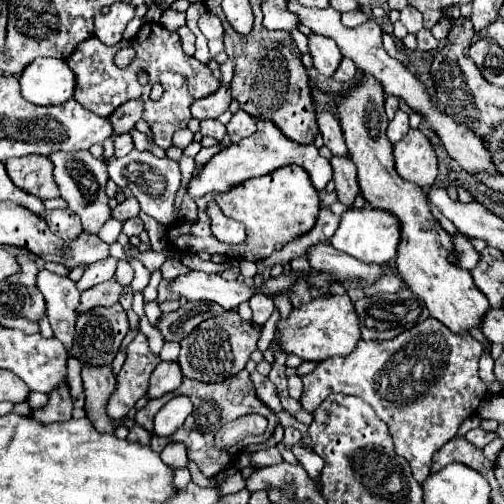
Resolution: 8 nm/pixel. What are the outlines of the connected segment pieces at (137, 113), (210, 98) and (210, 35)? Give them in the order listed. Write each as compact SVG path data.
M130 100L122 106L118 106L110 114L110 122L114 124L114 134L130 132L138 120L144 116L144 102L142 100Z
M220 86L214 94L208 94L204 96L202 100L196 100L190 110L192 110L192 116L198 118L198 120L206 120L206 118L218 118L224 110L228 110L232 102L232 96L230 96L230 88L228 86Z
M206 12L206 14L202 14L202 16L200 16L198 26L200 26L202 34L204 34L208 40L218 40L218 38L224 38L224 28L222 28L222 22L220 22L214 14L210 14L210 12Z

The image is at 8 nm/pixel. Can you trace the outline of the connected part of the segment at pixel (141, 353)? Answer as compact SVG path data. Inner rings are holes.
M138 334L126 350L126 362L116 378L118 386L108 400L108 412L114 420L124 420L134 404L148 392L150 376L158 362L160 358L148 348L148 338Z

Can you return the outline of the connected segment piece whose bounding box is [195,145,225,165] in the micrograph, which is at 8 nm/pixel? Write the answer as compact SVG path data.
M216 145L208 148L202 147L200 152L195 156L195 162L204 165L214 154L219 153L224 148L223 145Z

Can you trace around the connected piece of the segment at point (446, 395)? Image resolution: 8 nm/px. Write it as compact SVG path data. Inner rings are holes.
M428 318L414 328L406 330L404 334L396 336L394 340L386 342L366 342L360 340L358 348L348 356L334 356L318 364L318 368L306 376L302 376L304 382L304 394L300 398L306 412L314 412L328 396L330 392L342 392L348 396L358 396L364 402L368 402L378 418L386 422L390 436L394 440L394 450L398 456L406 458L406 462L412 468L412 474L418 484L422 484L430 474L432 456L436 450L440 450L448 440L454 438L458 426L476 414L480 408L480 402L488 396L486 384L478 376L478 360L482 356L482 344L472 338L470 334L458 336L450 332L442 322L436 318Z

